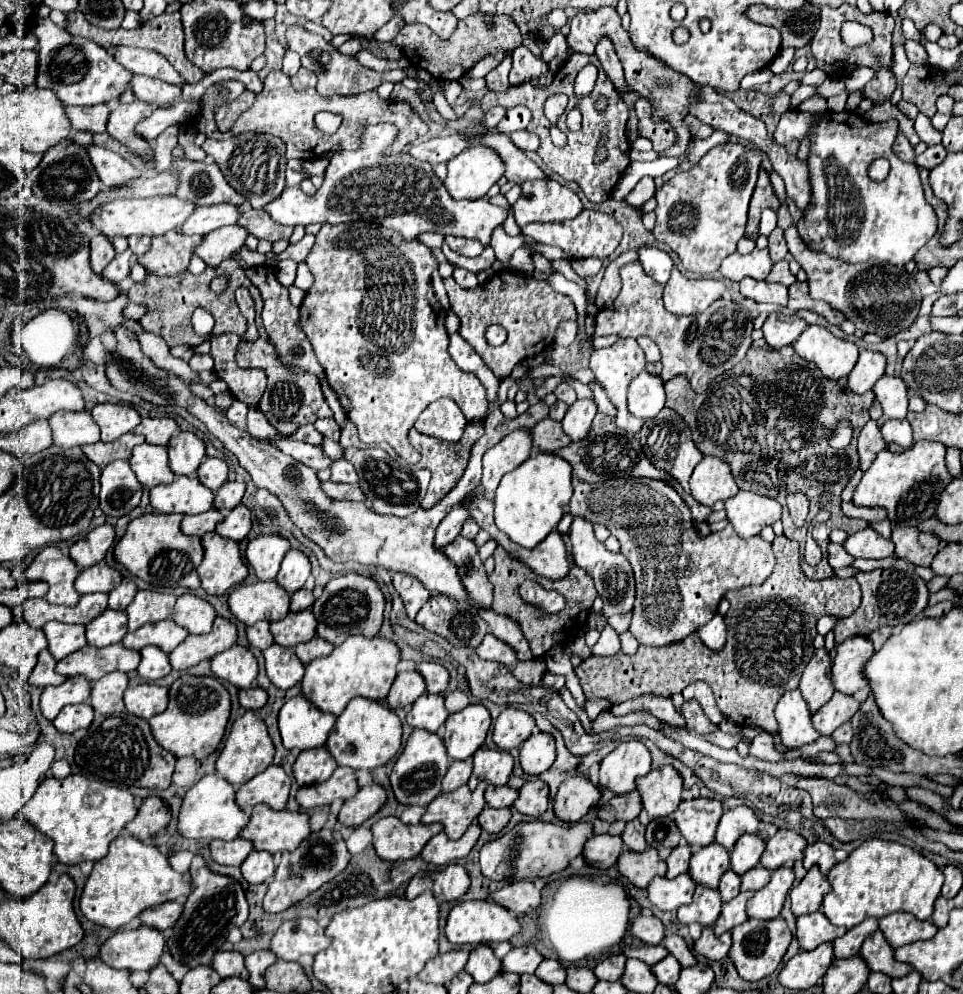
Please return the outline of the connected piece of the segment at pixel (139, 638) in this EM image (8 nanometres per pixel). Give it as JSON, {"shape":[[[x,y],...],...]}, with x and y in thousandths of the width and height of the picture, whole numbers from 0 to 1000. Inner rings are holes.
{"shape":[[[170,623],[170,625],[162,625],[162,627],[152,627],[143,635],[133,637],[127,643],[127,647],[129,647],[129,651],[141,653],[141,655],[145,655],[152,649],[164,649],[168,655],[177,657],[193,641],[195,641],[195,633],[187,631],[179,623]]]}

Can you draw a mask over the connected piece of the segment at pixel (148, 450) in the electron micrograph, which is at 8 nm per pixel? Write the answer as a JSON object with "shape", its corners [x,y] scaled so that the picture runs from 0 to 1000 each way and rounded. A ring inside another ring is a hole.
{"shape":[[[158,446],[141,448],[137,452],[135,468],[143,484],[154,492],[164,486],[177,486],[183,480],[174,468],[174,454],[168,448]]]}

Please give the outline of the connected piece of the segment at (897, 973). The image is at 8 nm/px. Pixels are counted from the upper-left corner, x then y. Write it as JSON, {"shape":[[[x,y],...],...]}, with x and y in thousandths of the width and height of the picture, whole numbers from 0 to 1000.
{"shape":[[[914,935],[895,949],[895,963],[901,969],[903,977],[916,977],[924,983],[939,983],[947,977],[945,969],[935,969],[928,965],[928,953],[922,951]]]}

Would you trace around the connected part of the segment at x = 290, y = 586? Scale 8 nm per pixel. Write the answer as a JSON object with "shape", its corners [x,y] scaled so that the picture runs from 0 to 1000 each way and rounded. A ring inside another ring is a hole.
{"shape":[[[301,552],[293,564],[293,570],[291,570],[287,585],[299,597],[305,597],[312,591],[316,591],[320,580],[322,580],[322,564],[320,564],[318,556],[314,556],[309,552]]]}

